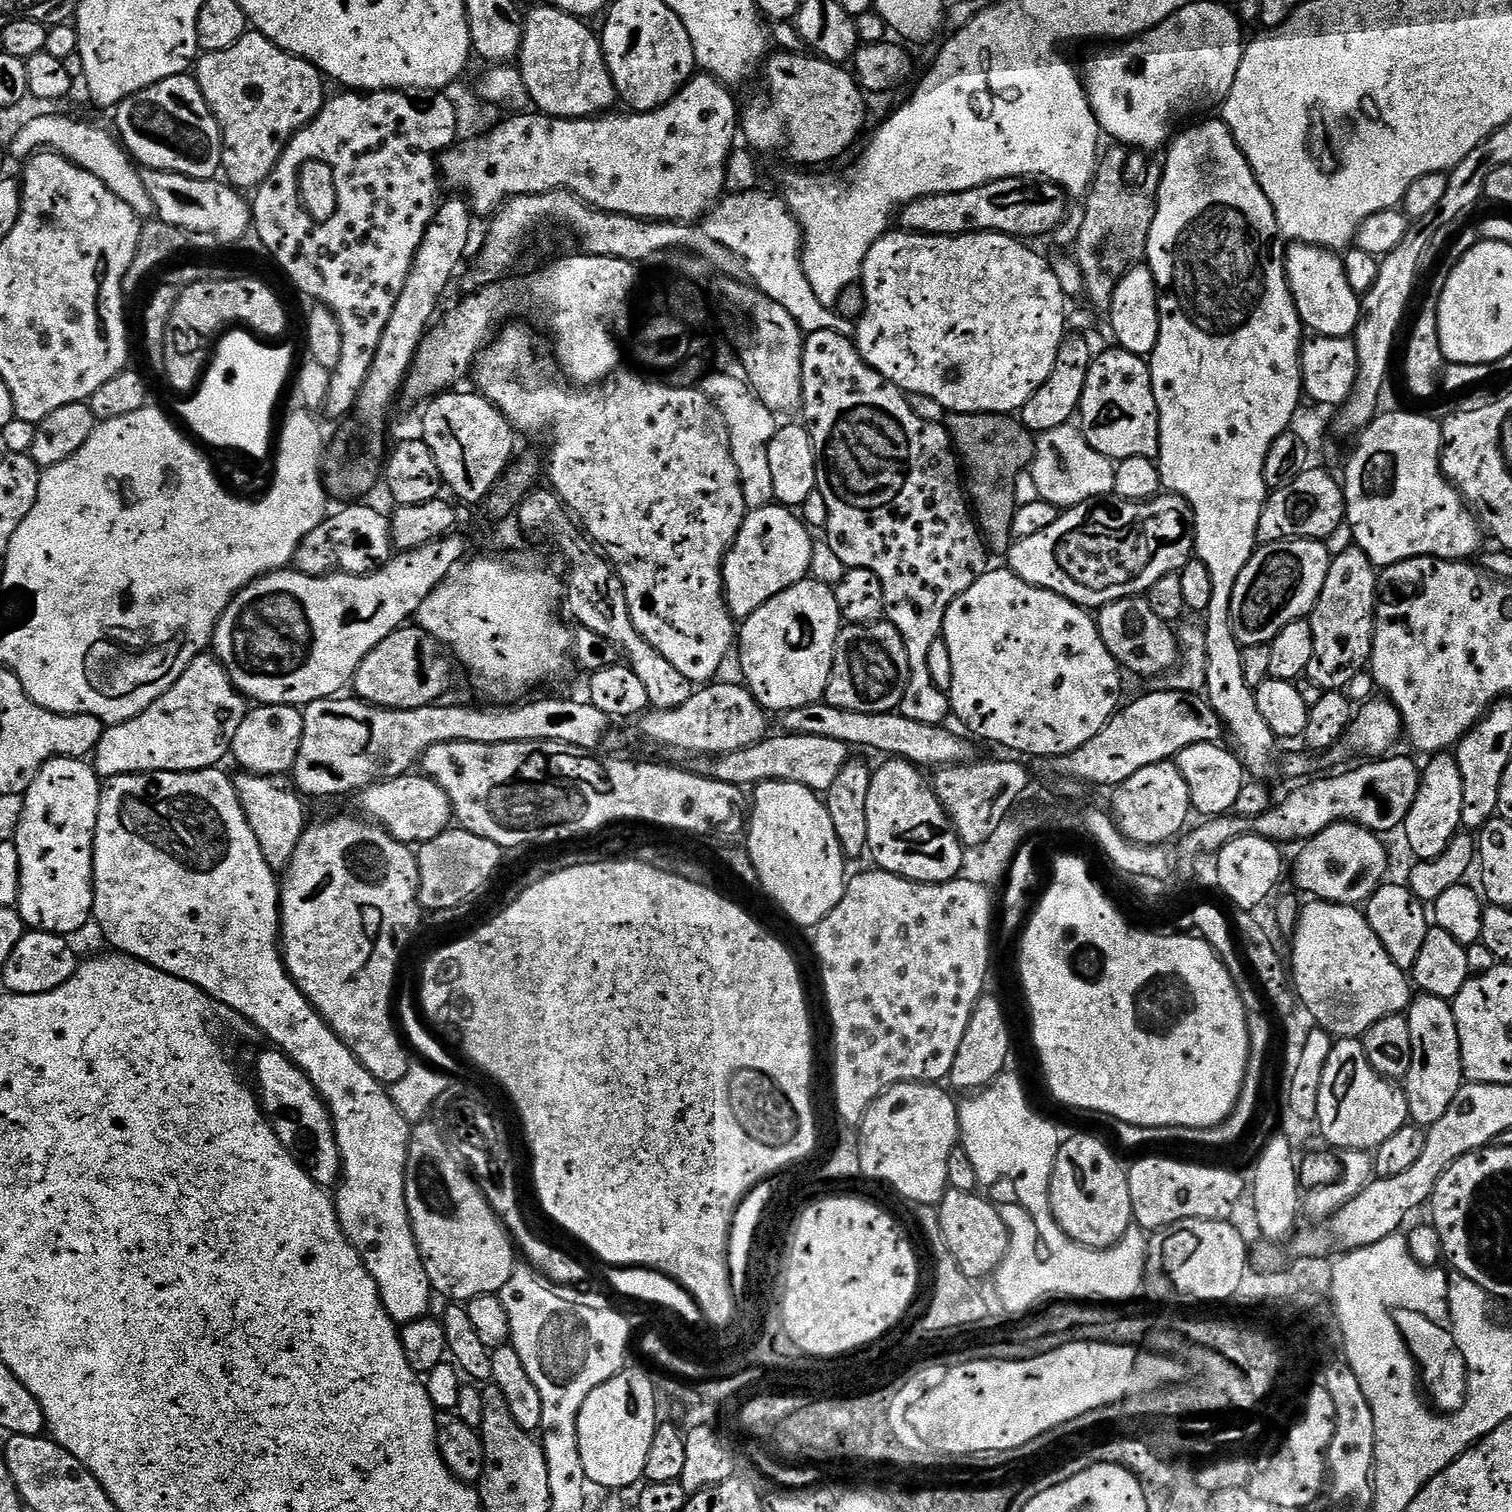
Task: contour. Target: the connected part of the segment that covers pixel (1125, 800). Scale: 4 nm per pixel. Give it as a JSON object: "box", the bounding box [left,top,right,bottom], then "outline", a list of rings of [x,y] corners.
{"box":[1110,760,1194,846],"outline":[[[1163,760],[1154,766],[1146,766],[1138,770],[1138,774],[1130,774],[1126,782],[1115,785],[1113,792],[1116,793],[1112,796],[1110,812],[1114,817],[1115,825],[1125,839],[1135,844],[1164,846],[1168,844],[1167,840],[1174,839],[1176,835],[1179,837],[1189,827],[1188,815],[1193,815],[1194,812],[1190,798],[1190,786],[1186,786],[1186,778],[1182,778],[1180,767],[1174,762]]]}

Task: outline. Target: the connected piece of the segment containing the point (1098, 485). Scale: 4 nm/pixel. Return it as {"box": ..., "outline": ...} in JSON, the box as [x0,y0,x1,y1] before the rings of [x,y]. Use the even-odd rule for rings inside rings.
{"box":[1030,424,1115,510],"outline":[[[1072,424],[1041,433],[1037,437],[1030,473],[1034,478],[1039,499],[1066,510],[1084,501],[1107,497],[1115,491],[1115,463],[1108,456],[1098,454],[1086,442],[1083,431]]]}

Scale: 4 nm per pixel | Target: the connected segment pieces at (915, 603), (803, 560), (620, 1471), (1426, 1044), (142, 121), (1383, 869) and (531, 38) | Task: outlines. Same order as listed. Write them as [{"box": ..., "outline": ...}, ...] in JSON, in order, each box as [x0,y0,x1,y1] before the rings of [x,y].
[{"box":[802,330,989,724],"outline":[[[818,330],[809,332],[804,338],[804,353],[802,354],[802,417],[803,423],[807,425],[812,434],[812,445],[814,446],[814,462],[816,463],[816,491],[826,498],[826,510],[828,511],[828,526],[826,529],[826,542],[838,558],[842,558],[845,569],[861,568],[870,570],[870,574],[876,575],[878,582],[882,582],[882,594],[884,595],[884,616],[889,624],[892,624],[902,634],[902,642],[906,642],[906,662],[908,663],[908,681],[906,682],[906,694],[902,694],[902,702],[898,709],[901,716],[911,718],[914,722],[926,722],[927,724],[945,723],[944,719],[950,716],[950,696],[944,692],[930,678],[930,646],[934,646],[936,640],[944,635],[944,619],[946,610],[989,567],[989,553],[986,551],[984,537],[980,535],[979,527],[970,511],[969,501],[962,491],[962,468],[958,463],[955,451],[952,447],[952,440],[948,436],[948,430],[943,423],[932,420],[923,420],[918,413],[912,409],[913,401],[905,393],[900,391],[894,382],[890,382],[878,370],[871,368],[856,349],[852,340],[842,338],[834,330]]]},{"box":[724,504,813,621],"outline":[[[765,504],[763,508],[754,508],[745,516],[742,526],[736,535],[736,541],[724,556],[724,598],[728,601],[728,611],[737,621],[748,619],[758,606],[770,602],[782,590],[794,586],[798,582],[809,579],[812,570],[813,533],[807,524],[793,509],[785,508],[783,504]]]},{"box":[578,1366,658,1490],"outline":[[[628,1366],[623,1372],[594,1389],[590,1398],[586,1398],[578,1414],[578,1454],[582,1454],[582,1470],[586,1470],[593,1485],[612,1488],[608,1490],[622,1490],[618,1488],[628,1488],[636,1483],[639,1485],[644,1480],[646,1457],[658,1423],[656,1394],[658,1395],[658,1388],[656,1384],[652,1385],[651,1378],[642,1369]]]},{"box":[1402,995,1466,1130],"outline":[[[1413,995],[1406,1015],[1414,1058],[1410,1062],[1407,1076],[1402,1081],[1402,1087],[1408,1099],[1411,1123],[1419,1124],[1427,1130],[1434,1122],[1438,1122],[1438,1118],[1442,1118],[1442,1114],[1446,1114],[1446,1110],[1450,1110],[1450,1102],[1454,1102],[1458,1090],[1466,1083],[1458,1042],[1458,1026],[1454,1022],[1451,1003],[1437,996]]]},{"box":[114,75,224,180],"outline":[[[195,75],[162,78],[162,82],[154,82],[154,86],[116,105],[114,115],[118,139],[140,168],[173,172],[195,180],[211,180],[221,171],[224,140]]]},{"box":[1296,822,1388,906],"outline":[[[1341,822],[1330,826],[1326,830],[1322,830],[1318,835],[1312,837],[1311,840],[1307,841],[1303,845],[1304,848],[1296,856],[1296,884],[1304,892],[1309,892],[1309,897],[1315,898],[1317,900],[1327,900],[1330,904],[1350,904],[1353,906],[1360,906],[1367,902],[1374,893],[1376,893],[1377,888],[1381,884],[1385,883],[1386,877],[1384,876],[1388,872],[1388,852],[1384,849],[1384,844],[1377,833],[1370,831],[1368,828],[1361,828],[1359,824],[1349,824],[1347,822]]]},{"box":[518,3,617,120],"outline":[[[547,3],[541,8],[532,8],[522,20],[524,33],[520,43],[518,67],[522,74],[522,82],[528,91],[529,101],[546,116],[570,118],[571,120],[587,120],[607,113],[612,103],[617,103],[616,87],[608,73],[604,48],[600,37],[587,28],[585,21],[578,16],[571,16]]]}]

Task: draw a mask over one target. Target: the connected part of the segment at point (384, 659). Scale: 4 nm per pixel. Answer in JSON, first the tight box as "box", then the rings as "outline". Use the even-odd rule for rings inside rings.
{"box":[350,626,453,712],"outline":[[[405,626],[394,630],[390,638],[378,642],[378,646],[362,658],[350,688],[356,691],[353,692],[355,699],[363,700],[365,704],[409,712],[437,703],[443,692],[451,690],[452,668],[453,661],[429,632],[419,626]]]}

